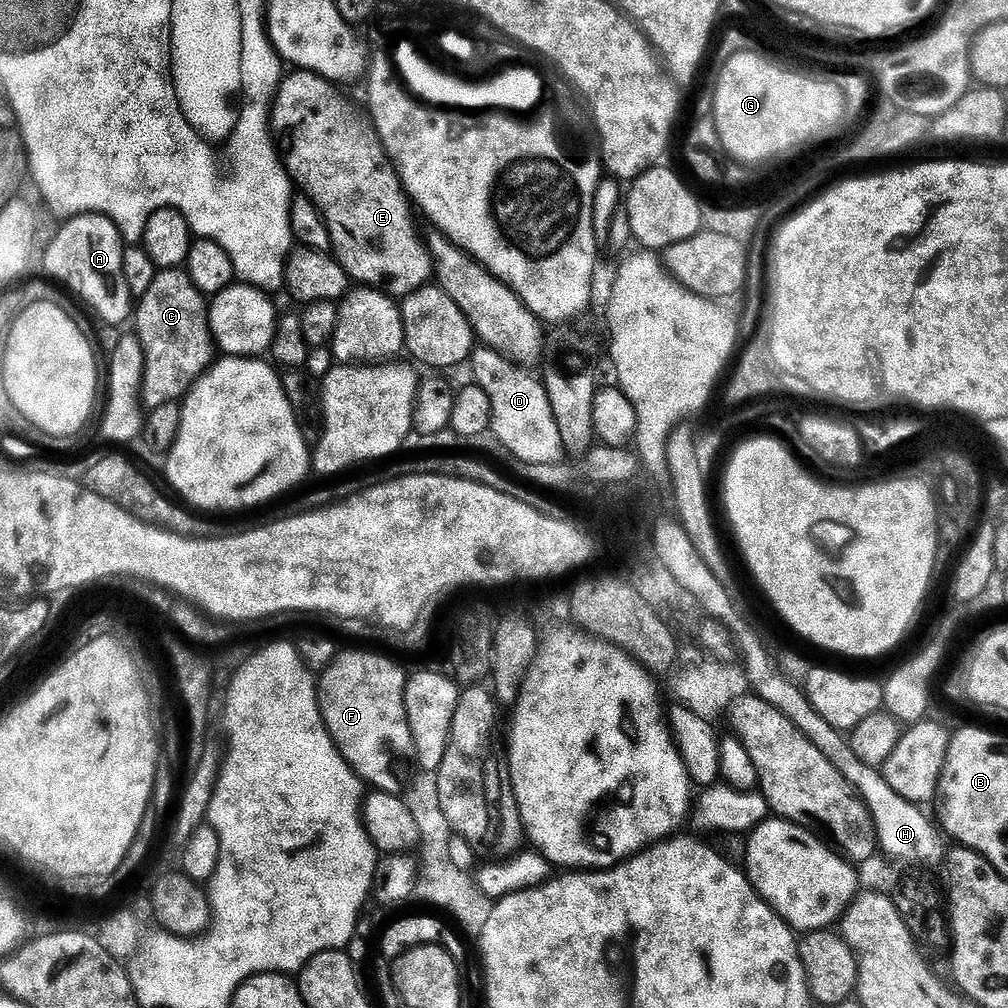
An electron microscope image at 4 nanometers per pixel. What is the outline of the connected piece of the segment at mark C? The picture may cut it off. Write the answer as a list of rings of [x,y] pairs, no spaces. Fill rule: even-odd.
[[[183,267],[165,268],[157,271],[154,283],[146,294],[138,298],[134,308],[134,334],[140,340],[144,351],[144,380],[142,383],[142,404],[151,410],[163,403],[179,401],[188,395],[192,385],[212,367],[214,363],[214,341],[212,328],[208,324],[209,301],[199,292]]]

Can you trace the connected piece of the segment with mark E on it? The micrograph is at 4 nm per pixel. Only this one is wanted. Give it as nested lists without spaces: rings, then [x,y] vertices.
[[[301,70],[293,71],[292,74],[285,75],[276,90],[270,105],[270,128],[277,137],[288,136],[288,153],[285,151],[282,156],[284,167],[293,185],[320,212],[329,230],[331,255],[335,256],[348,277],[357,285],[375,288],[393,298],[403,298],[425,287],[434,276],[432,258],[421,236],[419,238],[416,234],[416,226],[408,210],[409,197],[384,145],[379,139],[359,132],[348,121],[339,94],[324,77]]]

